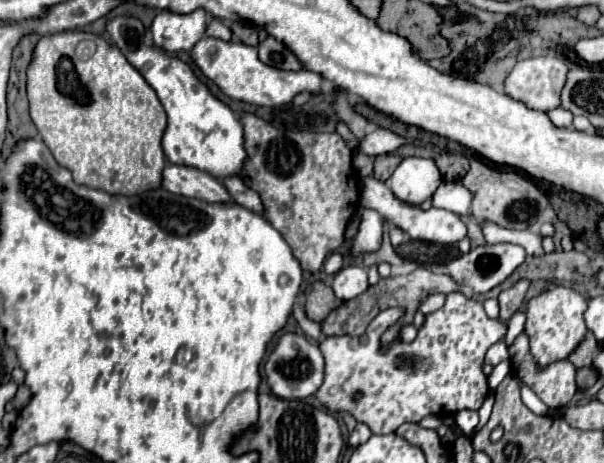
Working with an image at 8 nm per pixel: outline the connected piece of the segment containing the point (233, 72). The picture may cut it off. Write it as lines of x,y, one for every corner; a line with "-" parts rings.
202,38
194,50
192,58
198,64
198,68
220,86
220,90
234,98
242,100
248,104
256,106
270,106
270,108
280,108
284,104
290,104
296,94
308,92
308,94
320,94
320,84
322,76
316,72
310,72
306,68
302,70
280,70
266,66
264,62
258,60
258,50
254,46
246,46
242,42
224,42
218,38

